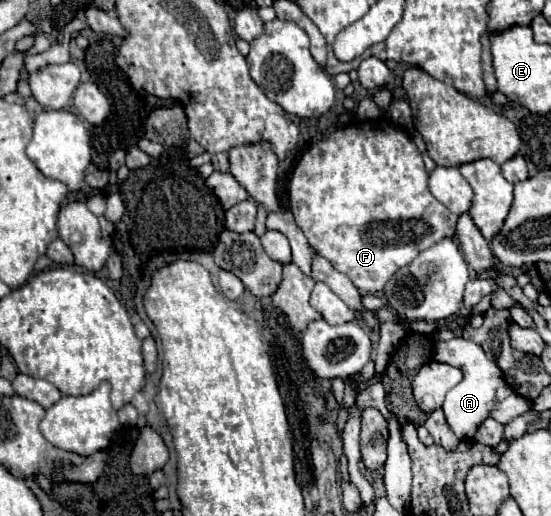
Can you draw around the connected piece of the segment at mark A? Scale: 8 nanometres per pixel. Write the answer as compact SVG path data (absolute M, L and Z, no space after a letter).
M454 337L450 341L440 341L438 343L438 361L454 365L464 373L464 379L454 389L448 391L444 407L442 407L452 431L456 433L456 437L474 439L476 429L480 427L480 423L484 419L492 417L498 423L506 425L514 417L528 411L528 401L524 397L510 397L510 399L502 399L502 401L496 399L496 389L498 389L500 383L504 383L504 375L502 375L500 367L492 359L486 357L484 349L478 343L468 341L464 337Z

